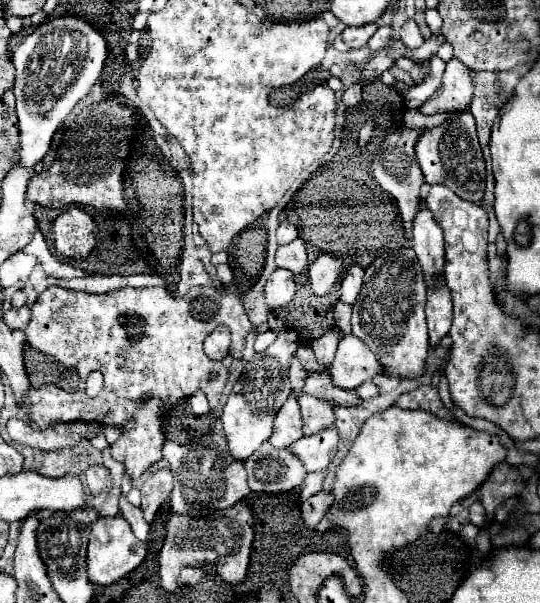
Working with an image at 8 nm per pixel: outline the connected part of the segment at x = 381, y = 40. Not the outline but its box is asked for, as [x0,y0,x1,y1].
[367,26,393,52]

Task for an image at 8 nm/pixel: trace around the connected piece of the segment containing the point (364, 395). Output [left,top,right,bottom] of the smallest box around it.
[356,380,380,400]

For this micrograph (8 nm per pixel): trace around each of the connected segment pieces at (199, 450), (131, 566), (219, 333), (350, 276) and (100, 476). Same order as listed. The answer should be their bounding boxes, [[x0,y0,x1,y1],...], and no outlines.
[[163,434,251,514],[87,516,147,586],[205,326,231,360],[341,264,363,304],[85,466,113,496]]

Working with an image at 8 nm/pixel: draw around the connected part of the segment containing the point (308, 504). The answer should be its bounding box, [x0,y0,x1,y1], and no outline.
[301,492,333,528]

